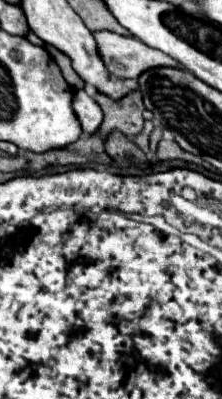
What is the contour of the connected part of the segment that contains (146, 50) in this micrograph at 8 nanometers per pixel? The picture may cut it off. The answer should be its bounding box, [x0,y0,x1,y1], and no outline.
[93,31,181,77]

